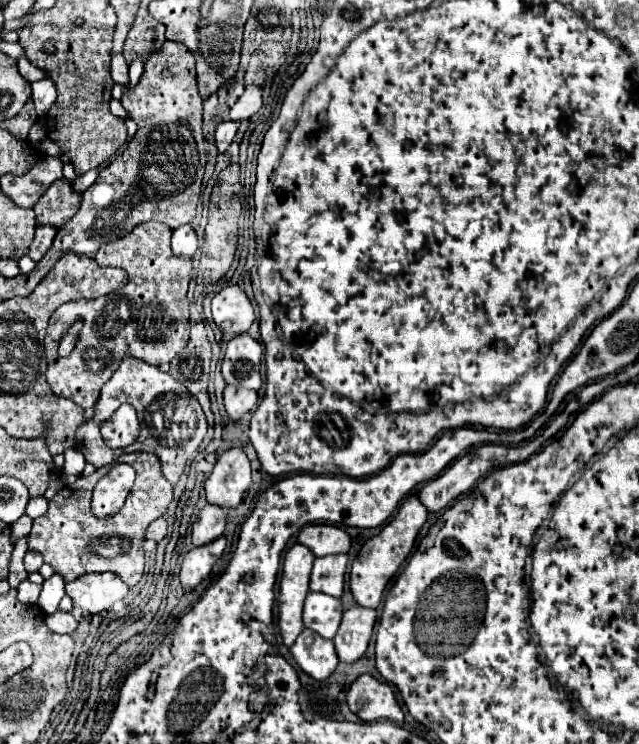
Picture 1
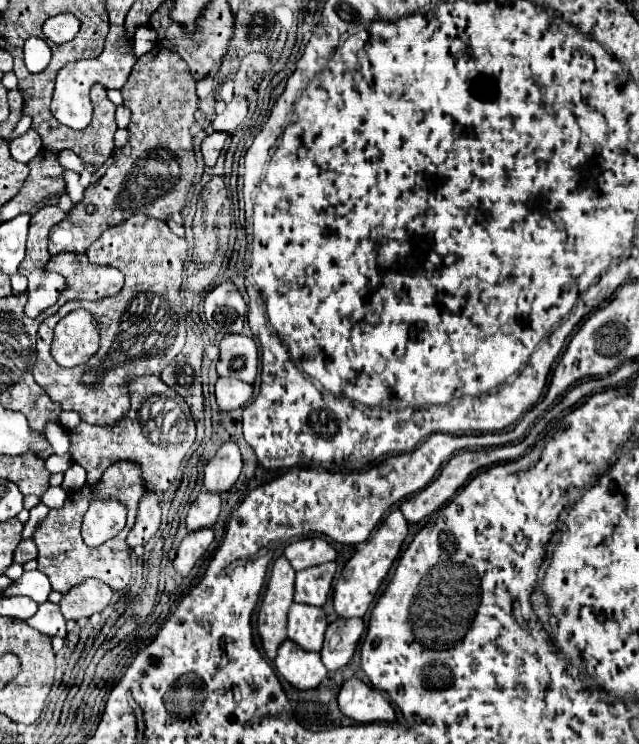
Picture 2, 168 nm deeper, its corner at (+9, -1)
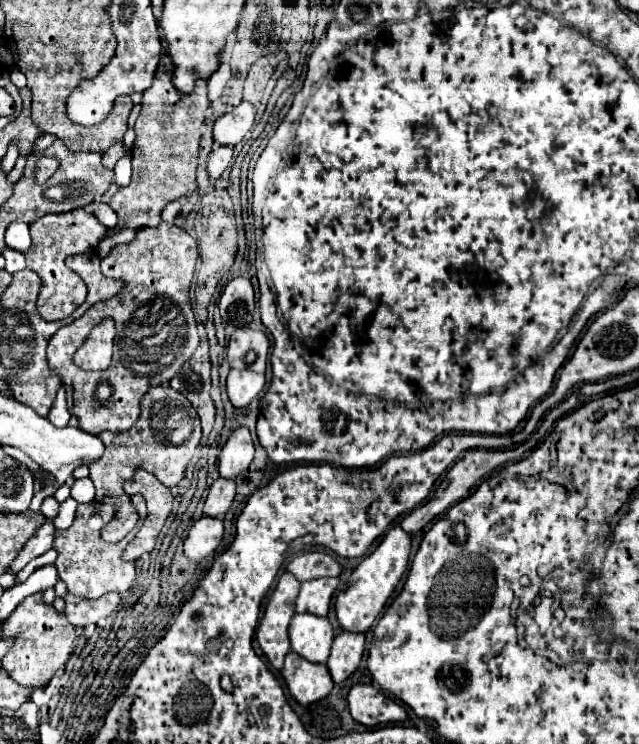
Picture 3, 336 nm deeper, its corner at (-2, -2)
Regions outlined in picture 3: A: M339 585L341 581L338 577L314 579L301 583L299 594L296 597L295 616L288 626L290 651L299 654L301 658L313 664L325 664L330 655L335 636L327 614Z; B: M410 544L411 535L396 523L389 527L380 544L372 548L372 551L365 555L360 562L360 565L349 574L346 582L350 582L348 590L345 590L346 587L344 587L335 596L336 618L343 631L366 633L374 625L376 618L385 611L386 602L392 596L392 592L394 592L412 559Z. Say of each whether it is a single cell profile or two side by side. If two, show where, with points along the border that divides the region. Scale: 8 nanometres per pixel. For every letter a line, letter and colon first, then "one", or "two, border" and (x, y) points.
A: two, border (295, 613), (308, 612), (326, 617)
B: one

